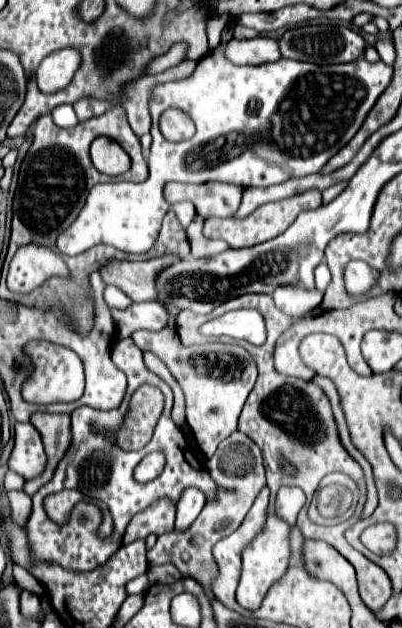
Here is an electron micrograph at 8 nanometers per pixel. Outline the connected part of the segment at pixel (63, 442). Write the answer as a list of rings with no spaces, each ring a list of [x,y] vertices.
[[[35,412],[31,416],[31,424],[39,430],[43,444],[45,444],[45,452],[47,452],[47,468],[41,476],[31,478],[25,482],[25,492],[29,496],[33,496],[43,484],[47,484],[59,464],[59,460],[63,458],[63,454],[69,448],[69,440],[71,440],[71,426],[69,426],[69,414],[45,414],[45,412]]]

